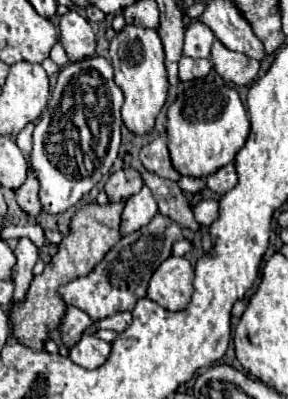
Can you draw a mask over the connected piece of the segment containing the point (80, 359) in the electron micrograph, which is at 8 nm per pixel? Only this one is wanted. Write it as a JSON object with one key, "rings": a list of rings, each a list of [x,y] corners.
{"rings":[[[84,333],[82,339],[74,347],[70,347],[70,359],[84,369],[96,369],[104,365],[110,349],[110,343],[98,339],[94,333]]]}

